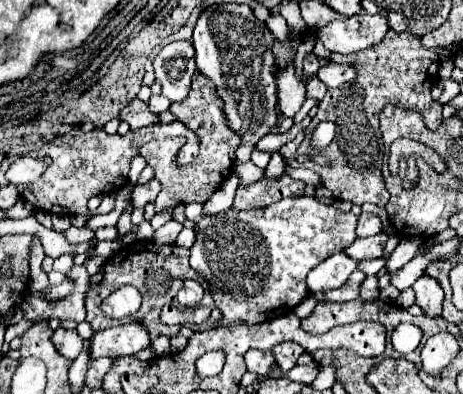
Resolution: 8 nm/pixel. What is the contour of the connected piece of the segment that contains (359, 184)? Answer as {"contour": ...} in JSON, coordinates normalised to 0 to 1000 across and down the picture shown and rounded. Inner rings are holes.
{"contour":[[[840,76],[823,112],[762,137],[715,137],[715,152],[780,162],[780,178],[762,208],[706,228],[702,249],[689,259],[680,299],[657,330],[659,348],[641,391],[672,391],[676,381],[667,363],[685,315],[698,305],[724,305],[724,355],[698,381],[698,396],[711,406],[711,416],[693,421],[667,406],[663,426],[676,426],[693,447],[693,467],[715,482],[724,508],[749,508],[775,523],[788,513],[832,523],[840,513],[840,487],[823,447],[827,355],[819,335],[819,289],[832,264],[862,264],[879,279],[909,284],[916,310],[944,330],[957,310],[957,269],[931,249],[931,218],[944,208],[948,142],[914,122],[896,86]]]}

